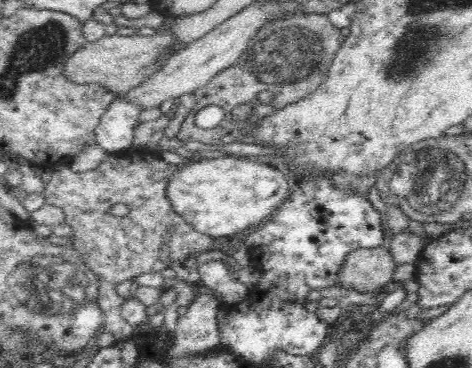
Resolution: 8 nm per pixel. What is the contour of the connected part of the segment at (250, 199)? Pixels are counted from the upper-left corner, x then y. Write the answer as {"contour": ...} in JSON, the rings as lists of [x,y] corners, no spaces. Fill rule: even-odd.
{"contour":[[[218,155],[190,160],[169,177],[167,198],[173,210],[195,230],[211,237],[248,232],[261,225],[290,194],[294,183],[275,165],[259,158]]]}

